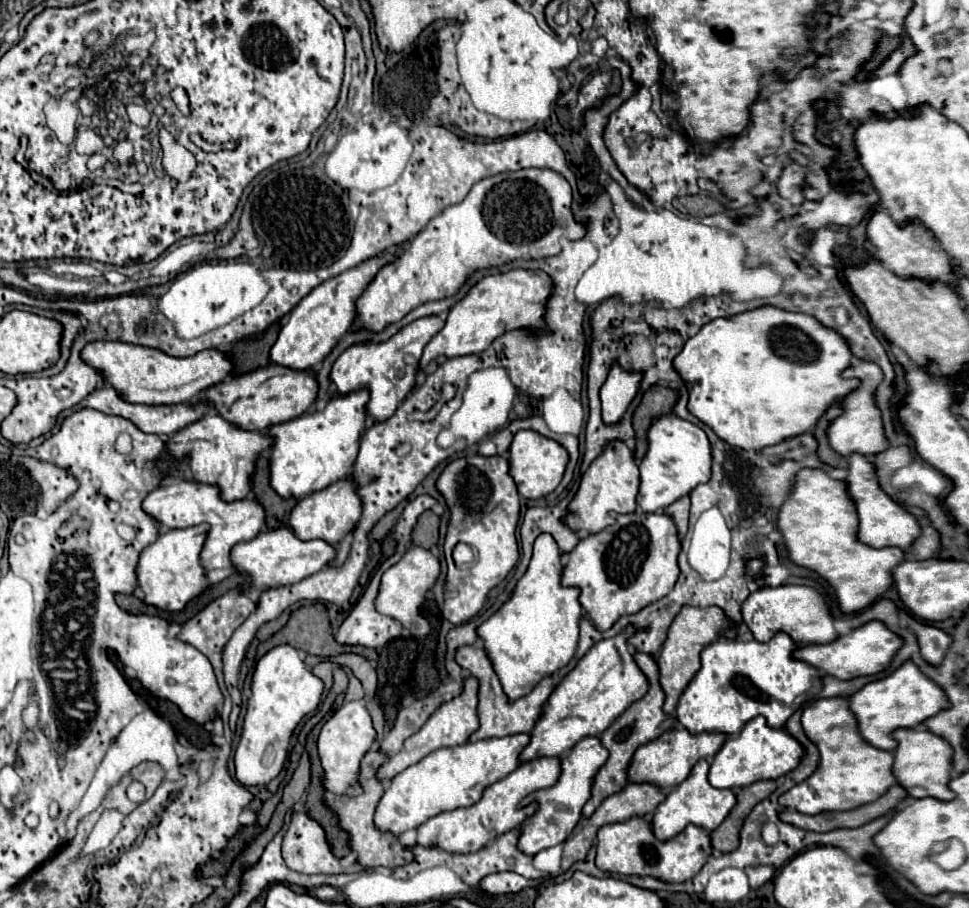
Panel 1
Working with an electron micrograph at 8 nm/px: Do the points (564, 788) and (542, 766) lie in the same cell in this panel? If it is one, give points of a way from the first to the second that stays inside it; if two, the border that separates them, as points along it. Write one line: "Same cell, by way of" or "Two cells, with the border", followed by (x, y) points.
Two cells, with the border (523, 824), (529, 821), (537, 810), (536, 803), (525, 803), (526, 798), (535, 794), (535, 791), (548, 789), (557, 783), (562, 773), (562, 758)

